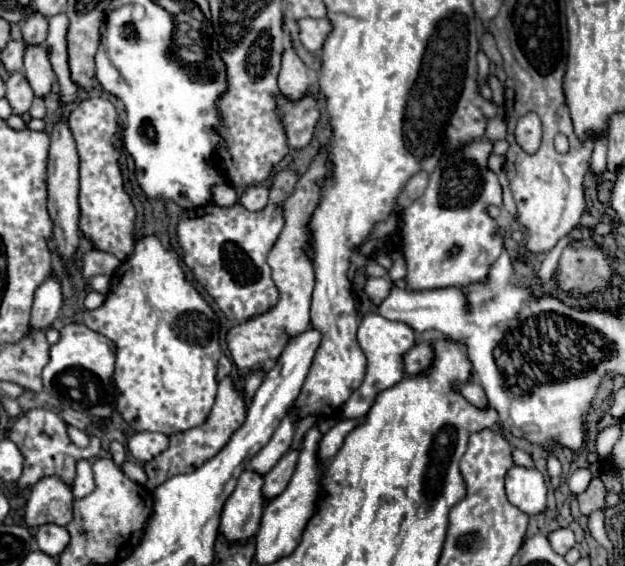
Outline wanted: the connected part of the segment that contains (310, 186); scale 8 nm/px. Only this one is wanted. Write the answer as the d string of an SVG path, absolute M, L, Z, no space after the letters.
M321 150L319 156L311 162L309 170L299 178L293 192L283 202L285 228L267 258L267 264L271 266L271 272L273 272L271 278L279 290L277 304L273 308L269 308L267 312L253 316L243 324L233 326L225 336L231 360L237 366L237 372L241 376L255 372L255 370L269 372L277 364L277 360L279 360L281 352L285 350L285 346L289 344L289 340L309 328L309 304L311 304L311 292L315 286L315 274L311 268L311 258L305 252L305 244L309 240L307 224L311 220L315 202L319 198L319 184L329 174L329 170L331 170L331 166L329 166L327 152Z

